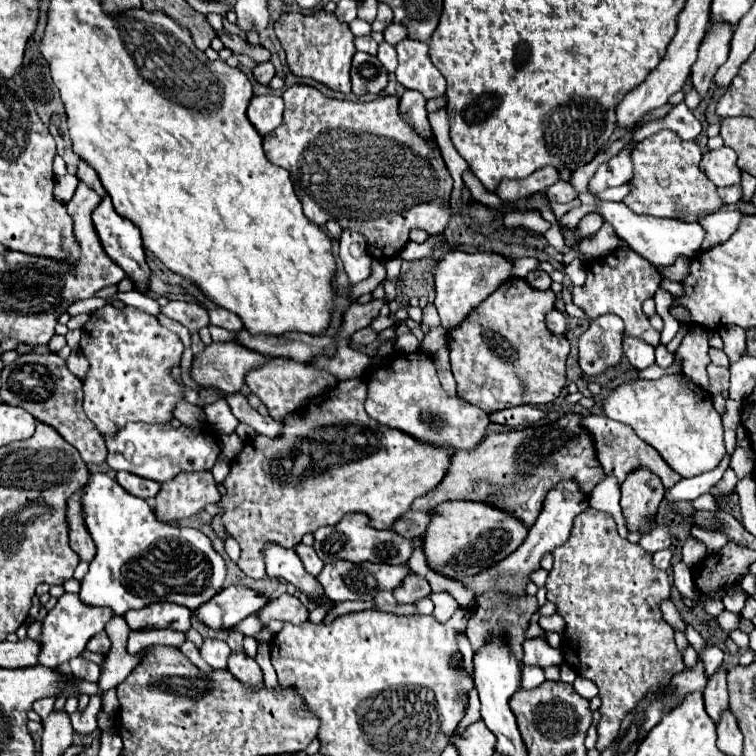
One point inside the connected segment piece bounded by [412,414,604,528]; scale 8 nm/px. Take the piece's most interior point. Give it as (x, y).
(513, 471)

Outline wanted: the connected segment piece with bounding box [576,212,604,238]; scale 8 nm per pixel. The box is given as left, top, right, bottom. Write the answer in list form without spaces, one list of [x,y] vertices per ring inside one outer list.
[[[592,212],[592,214],[588,214],[588,216],[584,216],[582,220],[580,220],[580,224],[578,224],[578,236],[590,236],[590,234],[594,234],[600,226],[602,226],[602,216],[598,214],[598,212]]]

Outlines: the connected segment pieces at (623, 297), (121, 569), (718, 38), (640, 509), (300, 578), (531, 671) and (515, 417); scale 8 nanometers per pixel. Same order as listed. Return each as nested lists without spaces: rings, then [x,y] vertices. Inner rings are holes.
[[[622,248],[614,250],[612,254],[592,260],[584,264],[586,268],[586,282],[582,286],[572,286],[572,300],[576,306],[580,306],[590,318],[598,318],[602,314],[616,314],[624,320],[626,332],[624,336],[636,336],[646,340],[652,346],[660,344],[660,332],[650,326],[648,318],[642,312],[642,302],[646,298],[652,298],[654,292],[658,290],[658,282],[661,282],[661,276],[658,270],[648,262],[642,260],[636,252],[626,252]]]
[[[102,472],[90,474],[84,484],[84,494],[80,498],[84,524],[96,544],[96,556],[90,562],[90,570],[82,580],[80,600],[86,606],[110,608],[114,616],[124,616],[128,610],[144,608],[154,602],[176,602],[190,610],[200,608],[212,596],[216,596],[224,588],[226,564],[222,556],[212,548],[208,536],[200,530],[172,526],[156,520],[150,506],[132,494],[128,494],[114,478]]]
[[[710,20],[710,28],[708,28],[708,32],[700,44],[698,60],[692,66],[692,84],[700,92],[702,98],[708,92],[712,76],[728,58],[732,34],[734,34],[732,24]]]
[[[636,468],[620,484],[622,486],[622,508],[630,530],[648,532],[652,522],[650,516],[656,514],[658,504],[664,498],[666,488],[660,478],[648,468]]]
[[[268,544],[264,550],[264,560],[266,560],[268,576],[284,578],[286,582],[294,584],[300,592],[304,592],[308,598],[312,598],[318,606],[328,602],[320,582],[304,570],[304,566],[294,550],[282,548],[278,544]]]
[[[524,668],[522,670],[522,688],[532,690],[544,682],[542,668]]]
[[[536,406],[508,408],[508,410],[502,410],[502,412],[490,414],[490,420],[492,420],[492,422],[504,424],[504,426],[510,426],[510,428],[528,426],[528,424],[534,424],[534,422],[544,420],[544,418],[546,418],[546,412],[544,412],[542,408],[536,408]]]

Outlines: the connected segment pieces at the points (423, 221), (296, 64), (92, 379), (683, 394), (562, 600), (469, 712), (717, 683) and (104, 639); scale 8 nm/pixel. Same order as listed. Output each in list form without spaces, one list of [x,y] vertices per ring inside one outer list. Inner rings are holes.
[[[294,84],[290,86],[288,90],[284,90],[282,94],[284,98],[284,120],[282,124],[270,132],[266,138],[264,138],[264,154],[266,158],[276,164],[276,166],[282,166],[290,172],[290,180],[294,184],[294,190],[304,206],[304,214],[306,218],[310,218],[310,222],[318,224],[318,226],[324,226],[328,220],[336,220],[342,228],[346,230],[358,230],[360,234],[364,234],[366,242],[368,242],[368,252],[372,258],[376,260],[390,260],[394,258],[408,242],[408,232],[410,228],[420,228],[420,230],[426,230],[430,236],[436,236],[436,234],[442,234],[446,224],[448,224],[448,218],[450,218],[450,194],[452,194],[452,178],[450,178],[450,172],[438,152],[438,148],[434,146],[428,146],[422,138],[416,136],[416,132],[402,120],[402,116],[398,116],[398,98],[394,96],[384,96],[384,98],[378,98],[378,100],[372,100],[372,102],[350,102],[350,100],[336,100],[336,98],[326,98],[322,96],[316,88],[310,88],[306,84]]]
[[[324,10],[312,14],[284,12],[278,16],[274,32],[286,52],[286,62],[294,76],[312,78],[334,92],[350,94],[350,62],[356,48],[354,34],[348,30],[348,24],[340,24],[334,14],[328,14]]]
[[[108,304],[90,314],[82,330],[80,348],[90,362],[84,380],[84,412],[100,434],[118,432],[128,422],[152,424],[172,418],[182,390],[170,376],[170,368],[180,364],[184,346],[178,334],[160,326],[152,314],[134,306],[116,308]]]
[[[670,374],[660,380],[636,380],[618,386],[602,404],[604,414],[628,424],[654,446],[666,464],[682,478],[692,478],[714,470],[724,458],[722,416],[712,406],[712,396],[688,380],[684,374]]]
[[[588,508],[578,514],[566,544],[552,550],[554,566],[548,574],[546,590],[548,600],[556,604],[556,614],[560,614],[566,622],[566,630],[562,634],[562,656],[564,662],[574,668],[574,672],[586,680],[592,680],[598,688],[600,704],[600,722],[596,750],[608,748],[618,736],[620,724],[628,712],[632,712],[648,692],[658,692],[668,686],[674,674],[684,670],[682,656],[674,644],[674,630],[664,622],[660,604],[670,598],[670,580],[668,574],[652,564],[652,554],[644,552],[640,544],[630,544],[620,538],[614,518],[606,512],[598,512]]]
[[[474,688],[471,690],[469,694],[469,707],[466,710],[466,714],[464,718],[460,721],[458,726],[456,727],[455,732],[462,732],[466,726],[478,721],[481,719],[480,716],[480,700],[478,697],[477,690]]]
[[[718,668],[718,672],[708,680],[708,686],[704,688],[704,704],[708,716],[718,722],[722,712],[728,706],[728,690],[726,690],[726,672],[724,668]]]
[[[98,632],[98,636],[94,636],[90,640],[90,644],[86,646],[86,650],[108,654],[108,650],[110,650],[110,638],[108,638],[108,634],[106,632]]]

